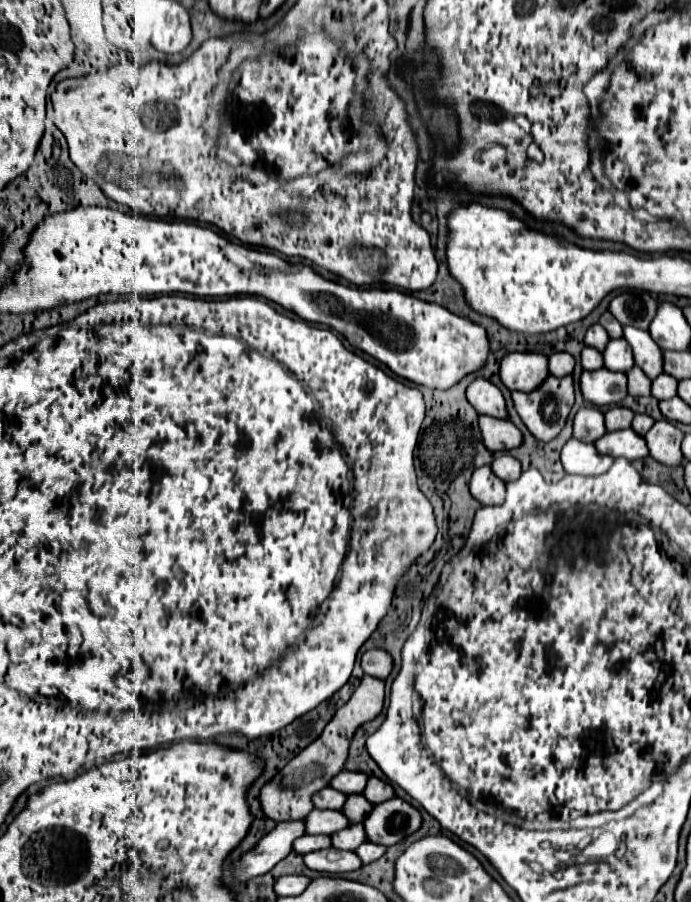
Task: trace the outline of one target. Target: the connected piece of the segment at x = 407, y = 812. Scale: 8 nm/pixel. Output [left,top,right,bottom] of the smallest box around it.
[364,798,420,846]

